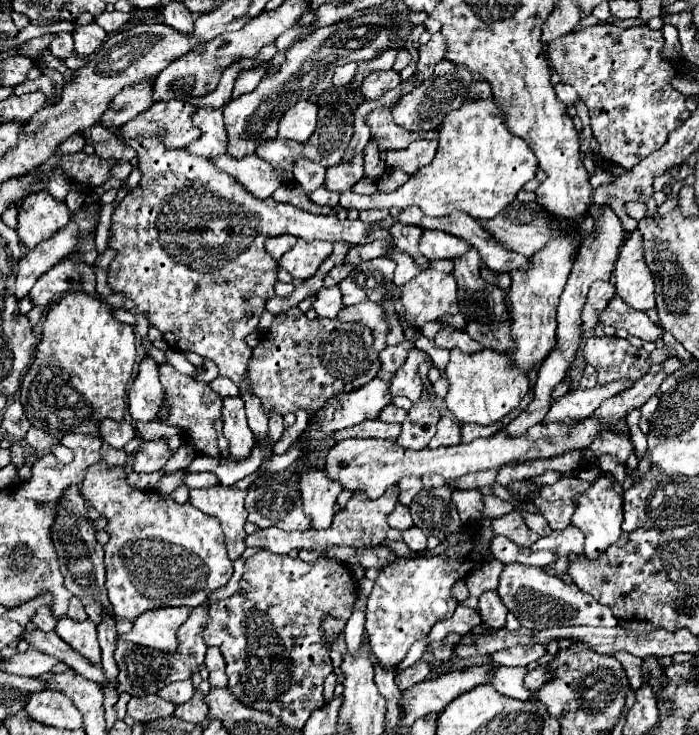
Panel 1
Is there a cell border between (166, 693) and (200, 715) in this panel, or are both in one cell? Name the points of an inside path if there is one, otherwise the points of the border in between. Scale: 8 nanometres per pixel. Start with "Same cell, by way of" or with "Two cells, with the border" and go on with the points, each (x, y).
Two cells, with the border (177, 706), (186, 704), (188, 701), (190, 701), (190, 699), (194, 696), (196, 689)

